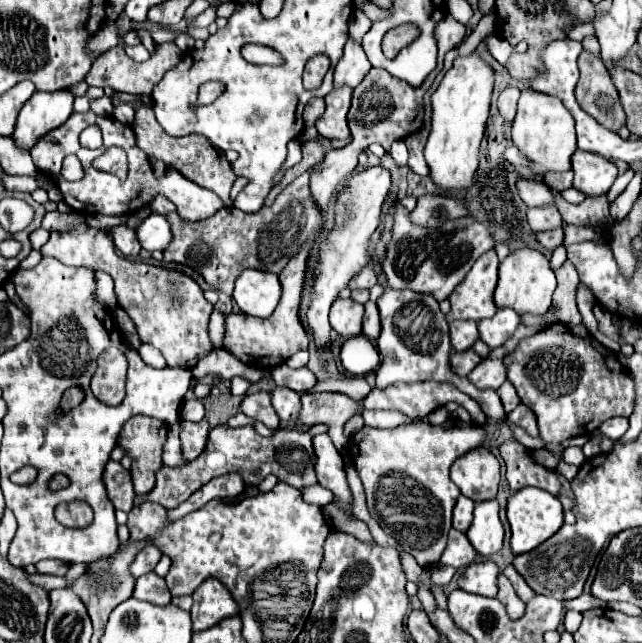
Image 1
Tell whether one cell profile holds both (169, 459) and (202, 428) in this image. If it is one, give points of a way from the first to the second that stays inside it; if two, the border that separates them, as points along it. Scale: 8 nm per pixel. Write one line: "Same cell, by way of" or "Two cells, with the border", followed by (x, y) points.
Two cells, with the border (179, 424), (179, 436), (182, 444), (182, 453), (184, 456), (184, 461), (186, 463)

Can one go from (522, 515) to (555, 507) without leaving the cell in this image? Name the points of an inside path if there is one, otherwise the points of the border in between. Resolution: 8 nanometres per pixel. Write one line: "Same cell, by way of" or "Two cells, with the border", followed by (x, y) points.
Same cell, by way of (541, 523)

